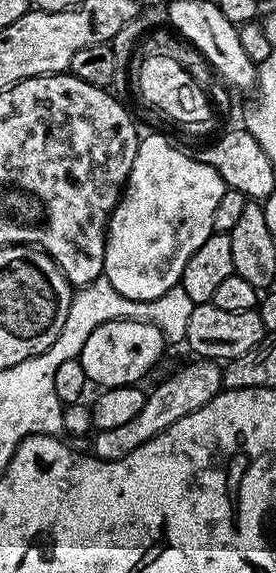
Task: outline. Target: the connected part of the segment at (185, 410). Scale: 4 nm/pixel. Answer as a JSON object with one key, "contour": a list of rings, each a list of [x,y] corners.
{"contour":[[[202,358],[192,359],[192,364],[187,364],[176,376],[168,378],[164,384],[159,384],[155,389],[150,389],[145,398],[145,406],[141,408],[141,414],[133,418],[130,422],[125,422],[125,426],[117,426],[117,430],[96,431],[90,441],[90,451],[98,460],[120,460],[125,458],[125,454],[133,454],[137,446],[157,438],[173,422],[193,414],[205,402],[209,402],[223,388],[223,370],[216,361],[204,360]]]}

